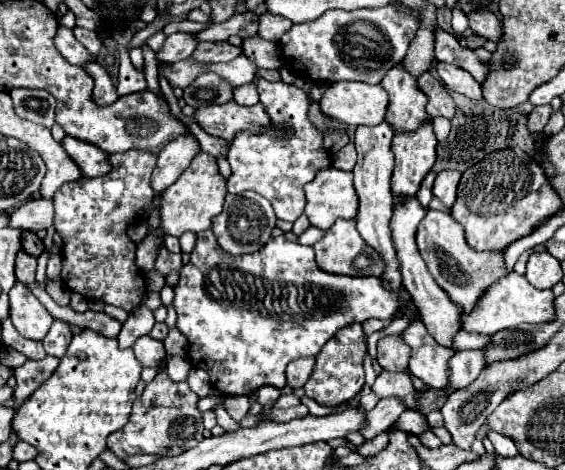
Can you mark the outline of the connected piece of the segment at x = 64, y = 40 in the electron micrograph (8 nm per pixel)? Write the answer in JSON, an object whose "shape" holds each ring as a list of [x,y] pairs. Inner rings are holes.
{"shape":[[[58,26],[58,32],[56,32],[56,38],[54,38],[54,44],[56,44],[56,48],[60,50],[60,54],[62,54],[70,64],[80,66],[80,64],[92,60],[90,54],[88,54],[88,50],[86,50],[86,48],[74,38],[72,28]]]}

